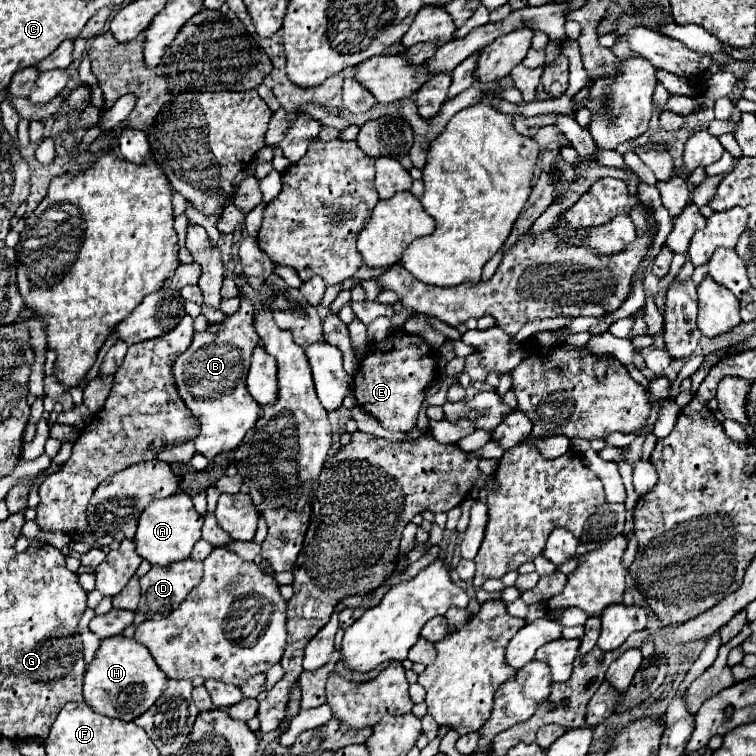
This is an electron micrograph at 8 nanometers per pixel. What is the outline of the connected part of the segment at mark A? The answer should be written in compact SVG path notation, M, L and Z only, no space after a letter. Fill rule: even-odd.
M184 492L172 494L168 498L160 498L140 514L138 530L134 536L136 552L140 558L148 560L150 564L160 564L166 566L168 562L178 562L190 558L190 552L194 544L200 540L200 530L202 530L204 518L194 510L192 498Z

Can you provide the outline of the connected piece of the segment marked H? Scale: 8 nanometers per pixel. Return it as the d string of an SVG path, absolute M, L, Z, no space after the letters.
M110 636L100 642L100 648L86 668L84 676L84 702L94 710L110 718L134 720L144 714L166 690L168 678L154 662L146 646L126 636Z

